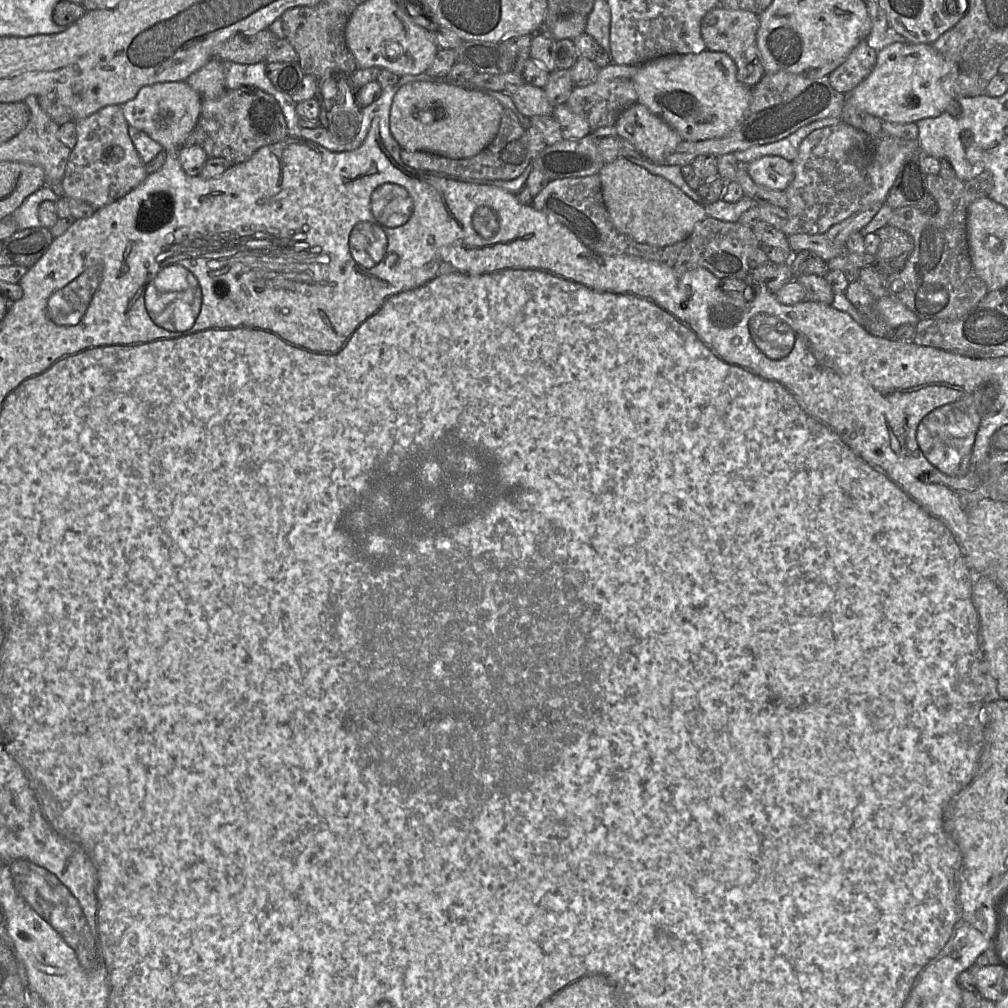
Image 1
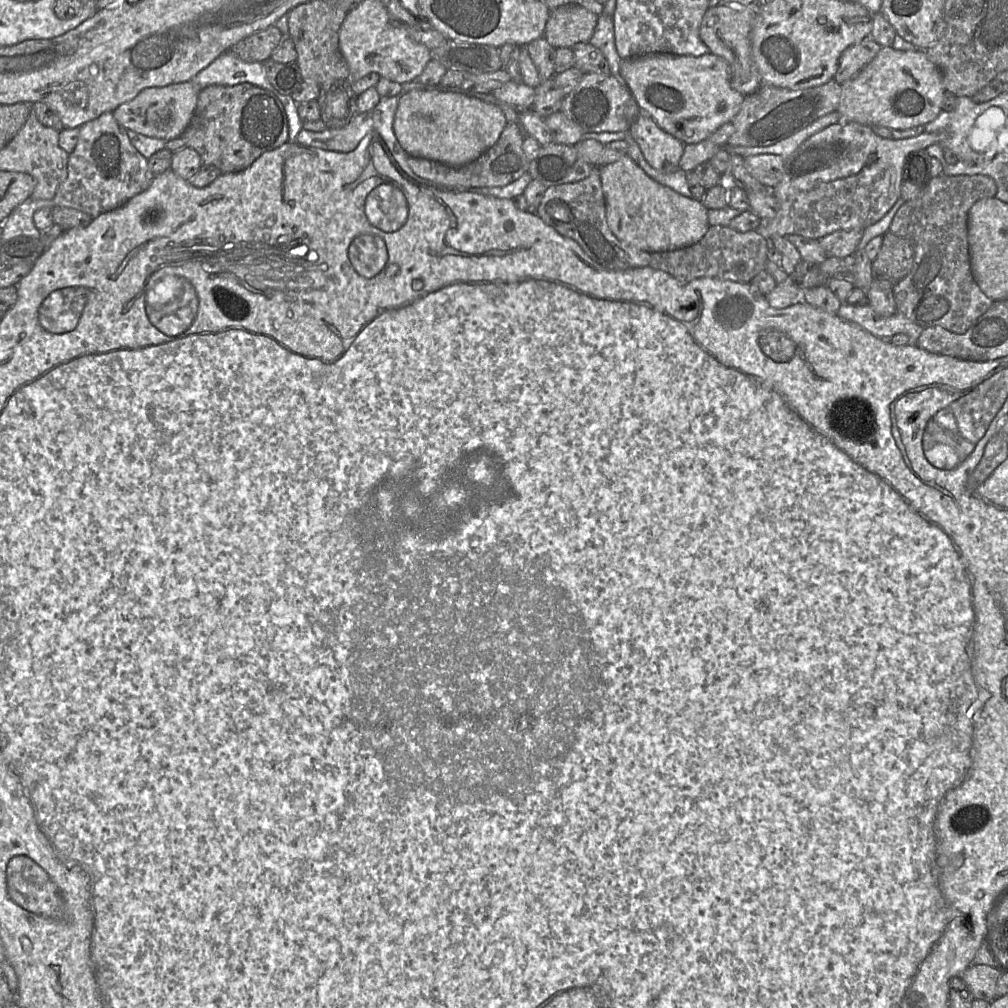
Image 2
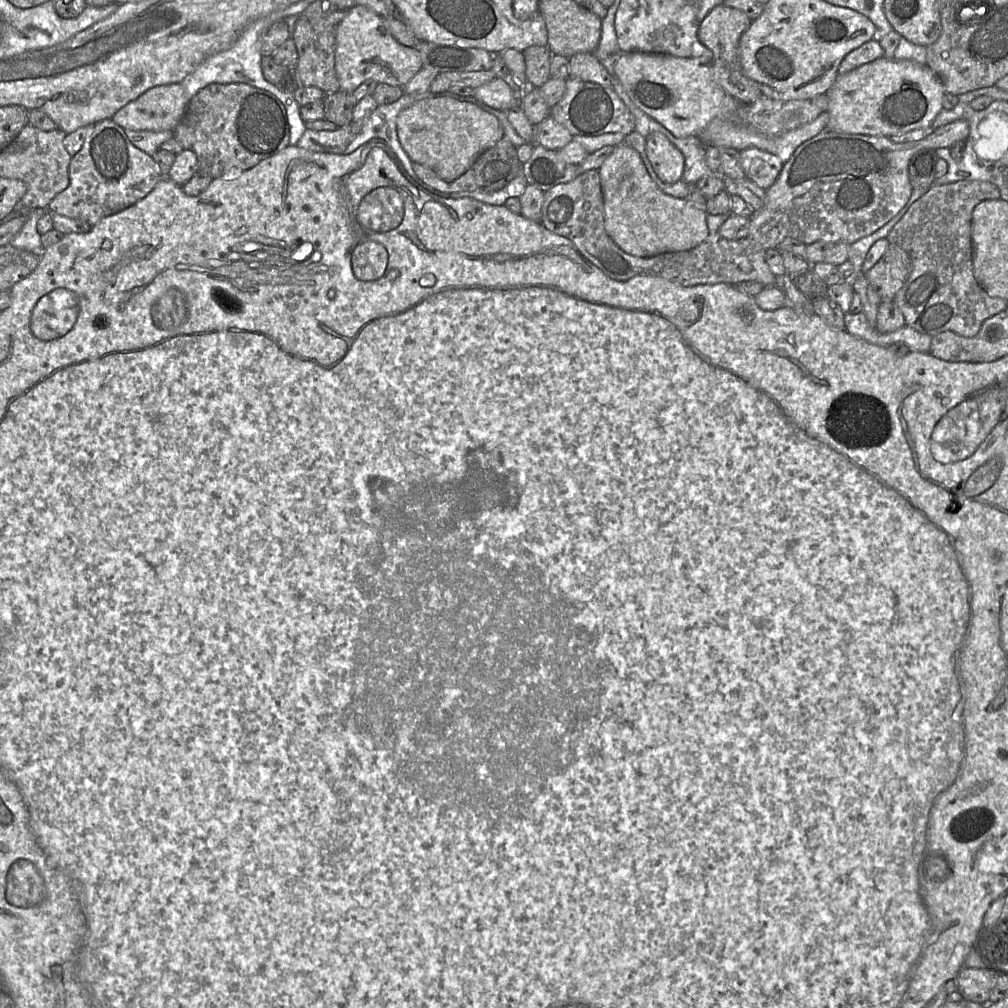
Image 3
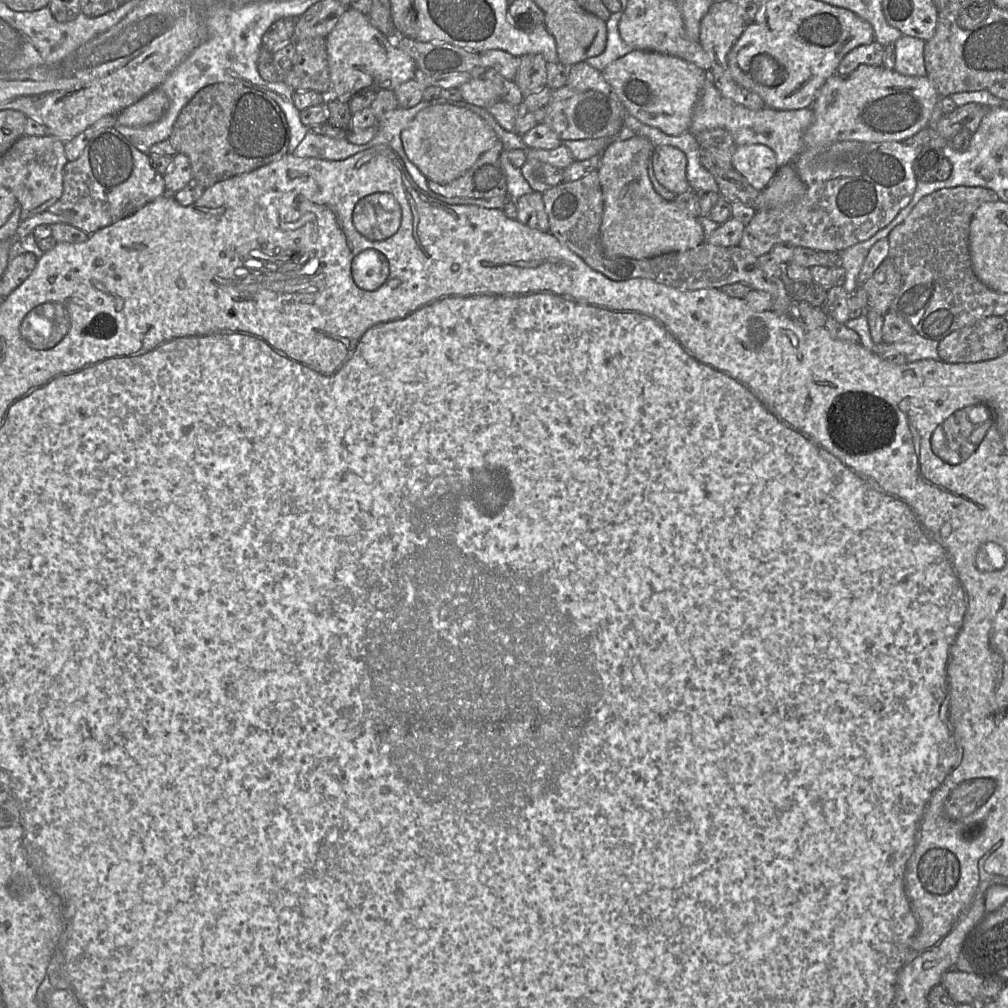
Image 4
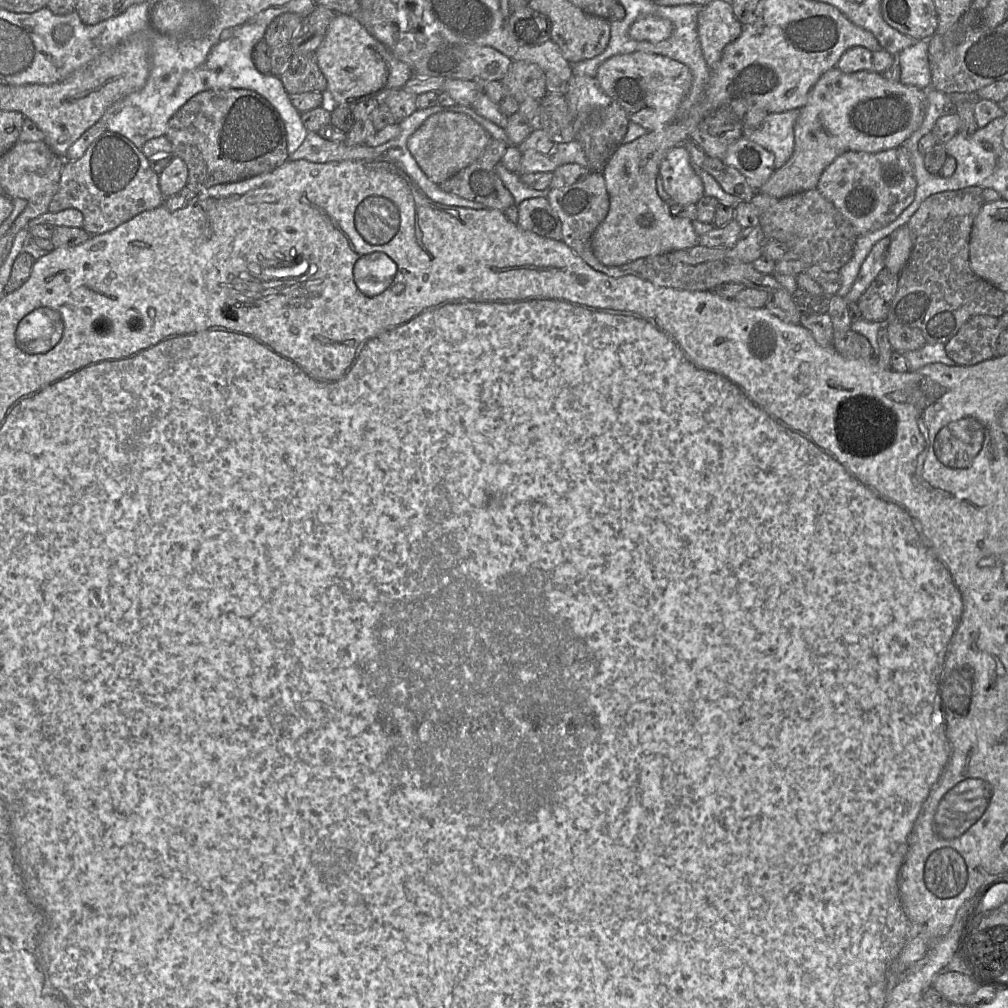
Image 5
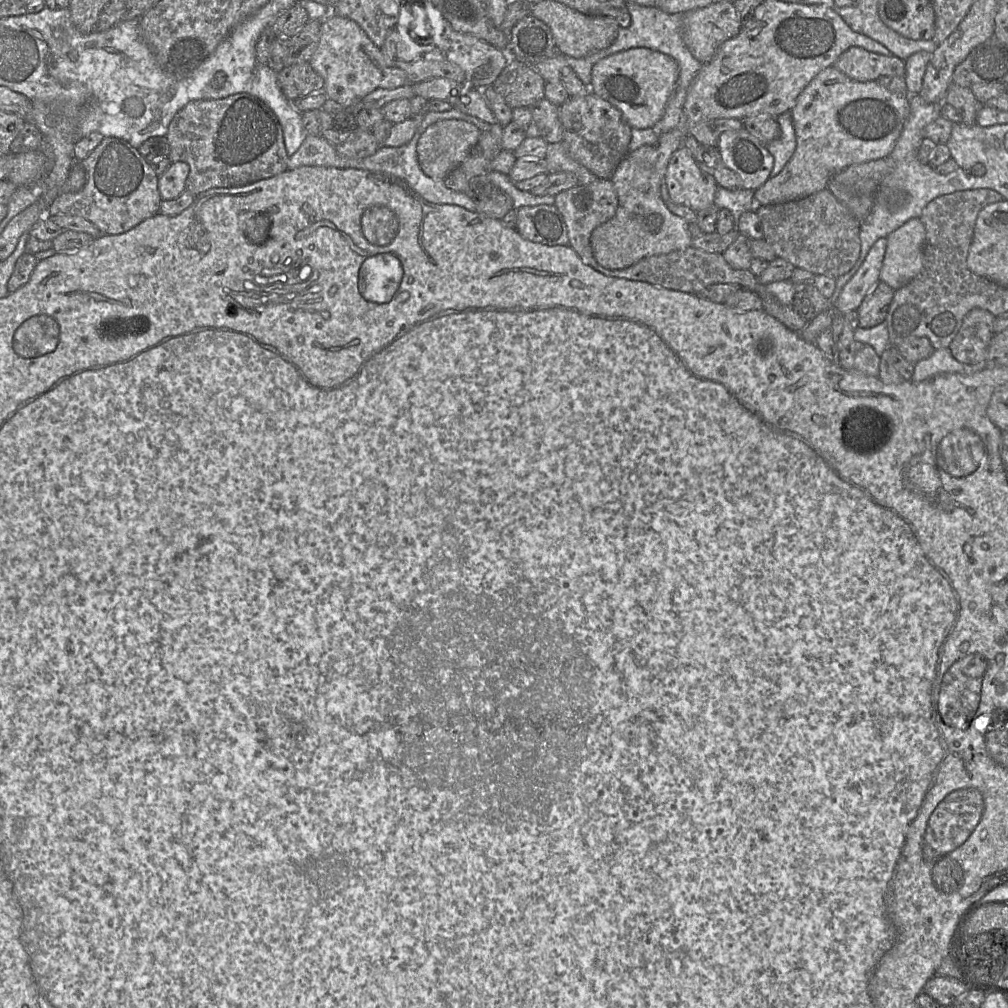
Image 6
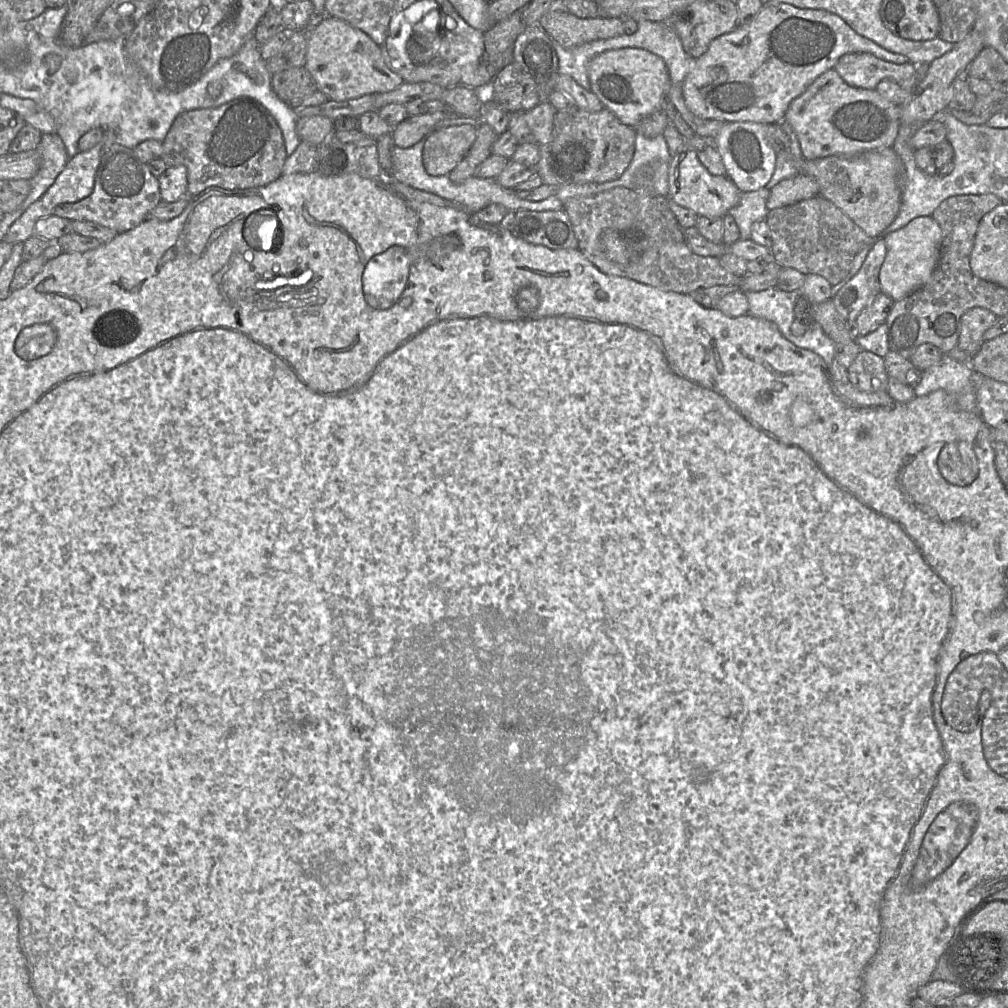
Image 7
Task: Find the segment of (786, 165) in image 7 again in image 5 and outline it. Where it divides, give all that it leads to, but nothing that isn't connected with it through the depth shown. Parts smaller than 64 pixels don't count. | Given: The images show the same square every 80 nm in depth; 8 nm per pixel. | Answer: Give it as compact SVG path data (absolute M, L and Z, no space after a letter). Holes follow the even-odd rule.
M800 109L768 113L759 127L754 129L743 127L743 137L774 154L774 170L782 167L794 152L794 126L799 114Z

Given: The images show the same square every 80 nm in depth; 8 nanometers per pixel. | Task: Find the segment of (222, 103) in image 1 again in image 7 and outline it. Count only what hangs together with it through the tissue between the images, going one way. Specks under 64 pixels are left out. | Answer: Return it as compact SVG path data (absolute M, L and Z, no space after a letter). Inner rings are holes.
M240 97L220 106L197 108L179 114L162 142L160 157L167 167L184 165L187 168L186 196L192 198L211 188L241 190L266 186L282 175L288 155L276 121L257 101Z

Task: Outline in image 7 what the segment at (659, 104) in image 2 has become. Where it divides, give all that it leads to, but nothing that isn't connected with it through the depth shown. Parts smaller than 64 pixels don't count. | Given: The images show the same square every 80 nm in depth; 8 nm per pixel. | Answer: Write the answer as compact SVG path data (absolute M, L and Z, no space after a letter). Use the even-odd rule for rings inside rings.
M641 48L609 50L595 56L588 67L591 91L622 123L636 126L645 117L663 109L672 84L665 61Z

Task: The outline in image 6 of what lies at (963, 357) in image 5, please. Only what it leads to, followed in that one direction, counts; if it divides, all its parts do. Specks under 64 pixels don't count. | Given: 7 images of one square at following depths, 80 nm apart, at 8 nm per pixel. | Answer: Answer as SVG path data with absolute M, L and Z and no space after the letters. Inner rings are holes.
M973 309L964 317L961 327L949 345L952 356L967 365L983 364L993 338L996 317L983 309Z

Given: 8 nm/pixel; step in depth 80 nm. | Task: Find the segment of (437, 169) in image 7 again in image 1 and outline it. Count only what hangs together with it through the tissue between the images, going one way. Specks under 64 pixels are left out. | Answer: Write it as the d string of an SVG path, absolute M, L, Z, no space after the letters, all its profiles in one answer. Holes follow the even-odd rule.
M446 77L442 80L414 81L404 84L395 94L390 110L390 131L402 149L408 151L425 151L452 159L471 158L487 146L496 137L503 109L520 113L515 107L511 95L480 88L471 81L453 81Z

